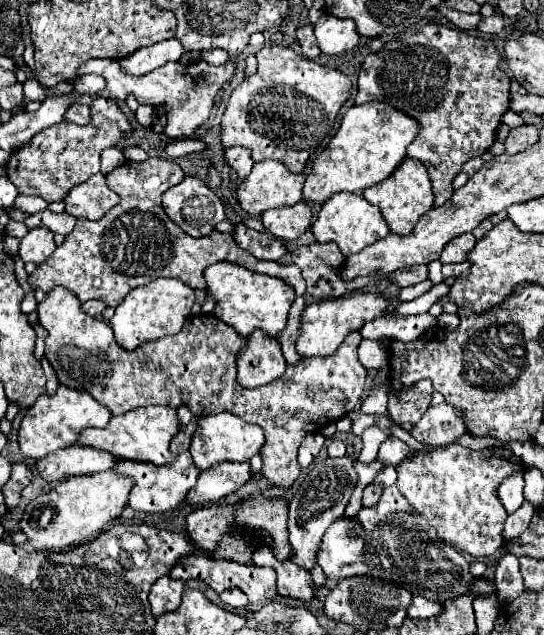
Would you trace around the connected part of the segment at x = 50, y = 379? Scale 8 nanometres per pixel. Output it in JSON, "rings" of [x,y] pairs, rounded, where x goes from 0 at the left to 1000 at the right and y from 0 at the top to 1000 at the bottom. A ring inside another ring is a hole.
{"rings":[[[83,562],[75,565],[75,575],[79,575],[79,581],[83,581],[83,591],[86,591],[86,619],[101,619],[101,616],[105,616],[105,609],[108,609],[105,591],[101,591],[97,578],[86,572],[86,565],[83,565]]]}

